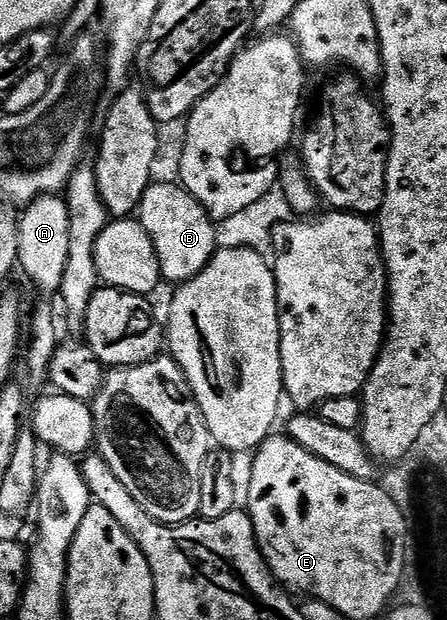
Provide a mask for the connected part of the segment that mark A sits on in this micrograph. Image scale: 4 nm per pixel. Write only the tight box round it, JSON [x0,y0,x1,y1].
[18,195,69,296]

